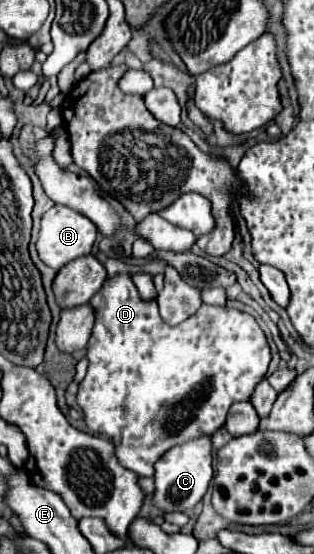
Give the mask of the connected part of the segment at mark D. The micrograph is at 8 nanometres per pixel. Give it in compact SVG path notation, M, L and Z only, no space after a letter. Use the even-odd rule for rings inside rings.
M117 274L115 278L107 278L103 288L91 298L91 306L95 308L95 328L93 328L93 334L89 338L89 346L87 346L87 358L89 358L89 370L87 370L87 376L85 380L79 384L79 392L77 392L77 402L79 406L83 408L83 414L85 414L85 424L91 432L95 434L101 434L105 438L109 438L113 444L115 444L115 450L117 450L117 458L121 462L121 466L125 466L127 470L135 472L135 474L141 474L141 476L153 476L155 470L153 470L153 464L167 452L171 450L173 446L181 444L181 442L187 442L187 440L193 440L197 436L203 436L203 434L213 434L219 426L225 424L225 418L227 418L227 410L231 404L235 402L243 402L243 400L249 400L251 398L251 392L253 388L265 378L265 372L267 372L267 366L271 362L271 352L269 352L269 346L267 346L267 340L265 340L265 334L263 330L259 328L259 324L255 322L253 316L249 314L243 314L239 310L233 310L233 308L221 308L221 306L201 306L199 312L195 312L195 316L187 318L185 322L181 322L177 328L165 324L159 316L159 310L157 310L157 302L143 302L139 298L139 292L131 280L129 274Z

